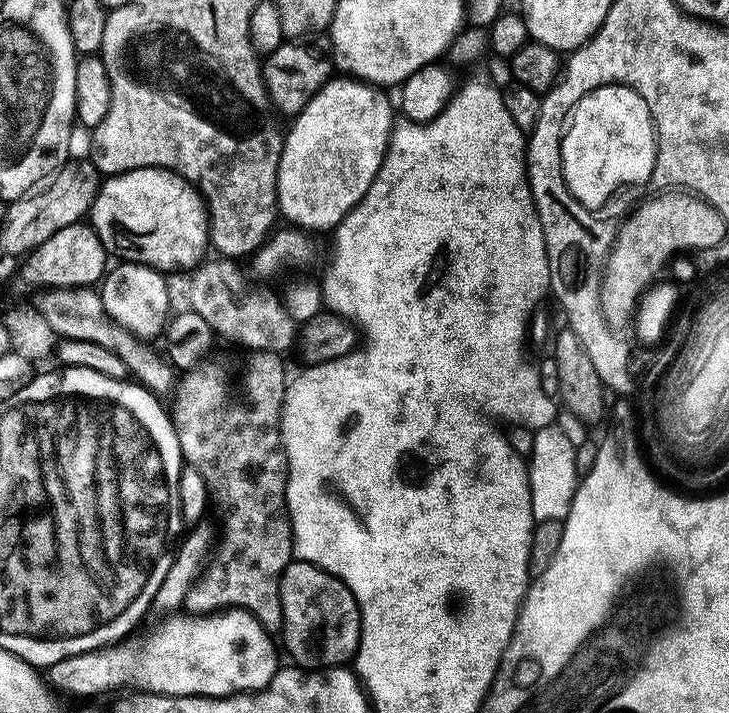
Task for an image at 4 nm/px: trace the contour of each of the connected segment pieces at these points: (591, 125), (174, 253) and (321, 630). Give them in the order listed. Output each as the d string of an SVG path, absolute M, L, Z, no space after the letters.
M624 84L598 87L575 104L562 144L563 176L580 205L599 211L620 187L646 184L653 172L656 134L649 106Z
M139 168L109 175L101 183L100 193L92 203L90 223L101 240L111 247L113 244L124 255L121 257L125 261L145 264L147 268L193 269L205 259L204 251L209 251L210 248L210 212L205 197L193 181L184 179L168 168Z
M293 559L280 575L280 601L284 626L284 648L292 655L291 663L305 670L323 670L344 666L355 657L360 649L360 607L356 596L334 574L322 570L317 564Z

